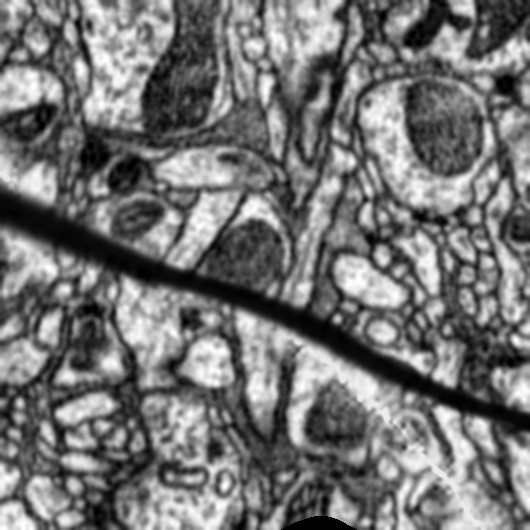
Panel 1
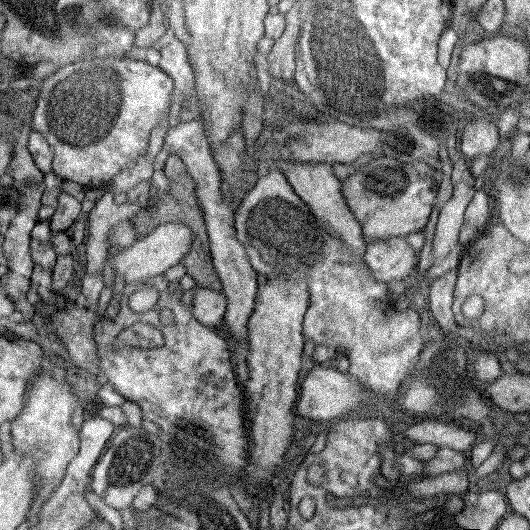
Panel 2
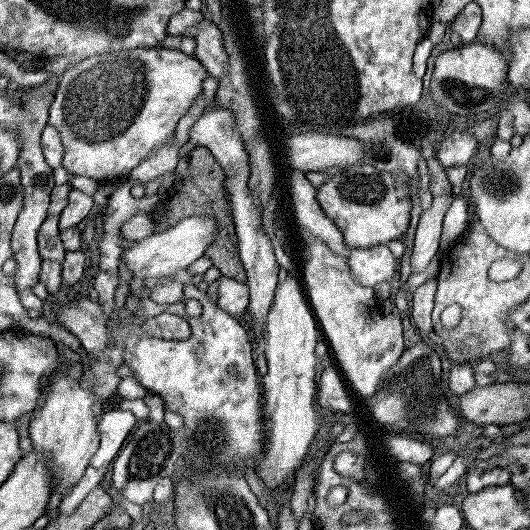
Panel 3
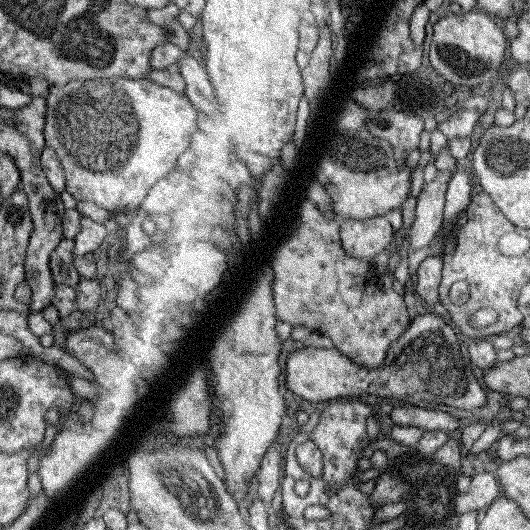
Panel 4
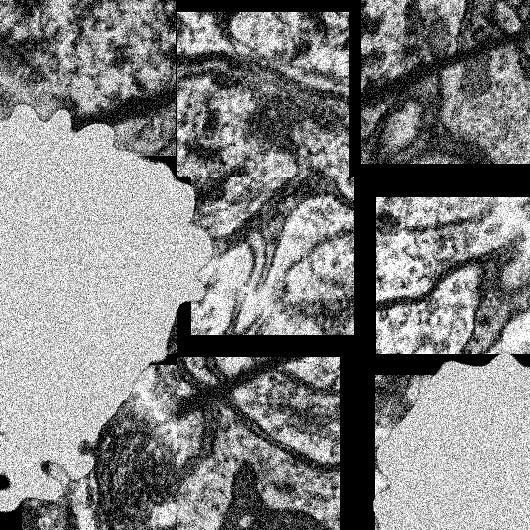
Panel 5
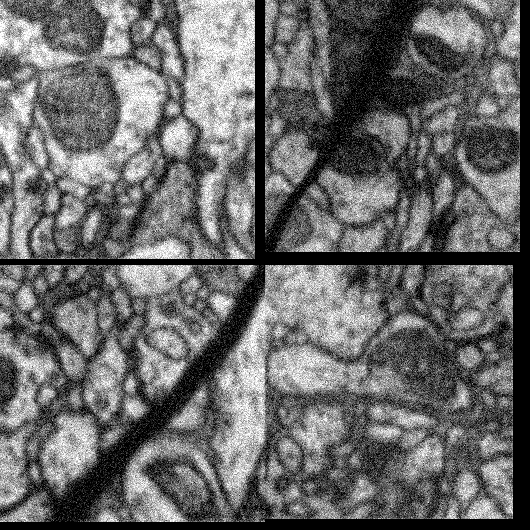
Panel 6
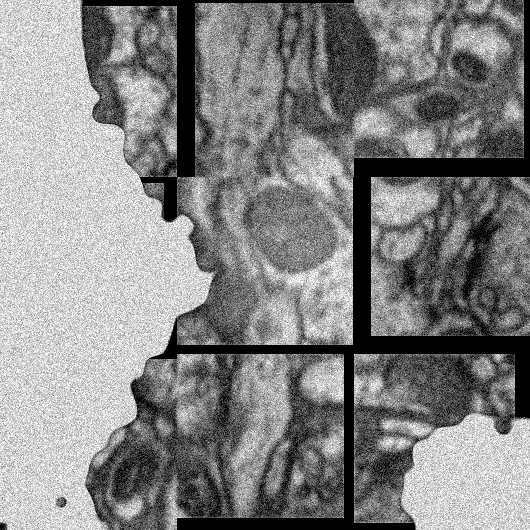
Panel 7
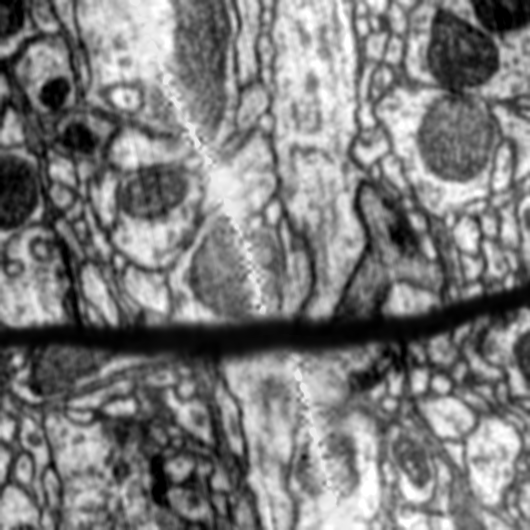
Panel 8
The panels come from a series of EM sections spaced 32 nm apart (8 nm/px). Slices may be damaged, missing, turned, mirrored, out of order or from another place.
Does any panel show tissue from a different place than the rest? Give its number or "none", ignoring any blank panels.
5

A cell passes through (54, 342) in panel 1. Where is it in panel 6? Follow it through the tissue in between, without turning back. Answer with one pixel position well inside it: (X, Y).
(470, 357)

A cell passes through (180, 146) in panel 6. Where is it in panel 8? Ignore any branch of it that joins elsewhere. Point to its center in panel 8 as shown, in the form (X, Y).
(369, 146)

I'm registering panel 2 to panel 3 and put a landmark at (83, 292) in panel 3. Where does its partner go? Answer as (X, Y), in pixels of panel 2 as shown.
(71, 296)

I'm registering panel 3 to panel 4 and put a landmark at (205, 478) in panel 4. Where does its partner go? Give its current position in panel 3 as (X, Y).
(241, 494)

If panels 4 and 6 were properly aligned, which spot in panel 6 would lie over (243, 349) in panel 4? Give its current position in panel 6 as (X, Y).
(244, 352)

